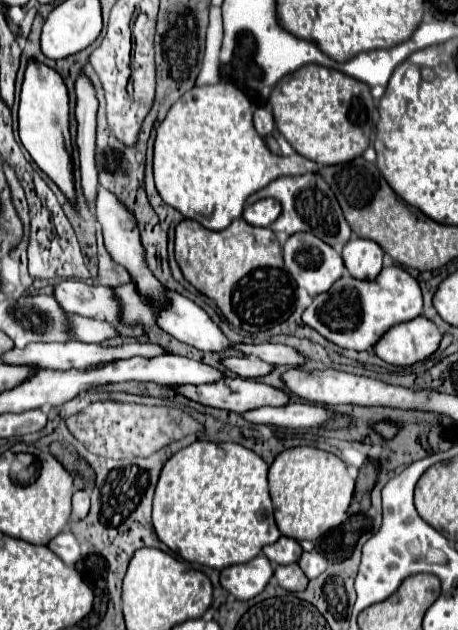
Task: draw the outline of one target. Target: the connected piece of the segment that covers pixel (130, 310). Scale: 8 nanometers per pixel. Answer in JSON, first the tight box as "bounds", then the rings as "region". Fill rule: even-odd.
{"bounds":[114,282,154,328],"region":[[[132,282],[122,288],[114,288],[114,292],[120,298],[126,322],[142,322],[146,328],[154,326],[154,306],[148,306],[148,302],[136,292]]]}

